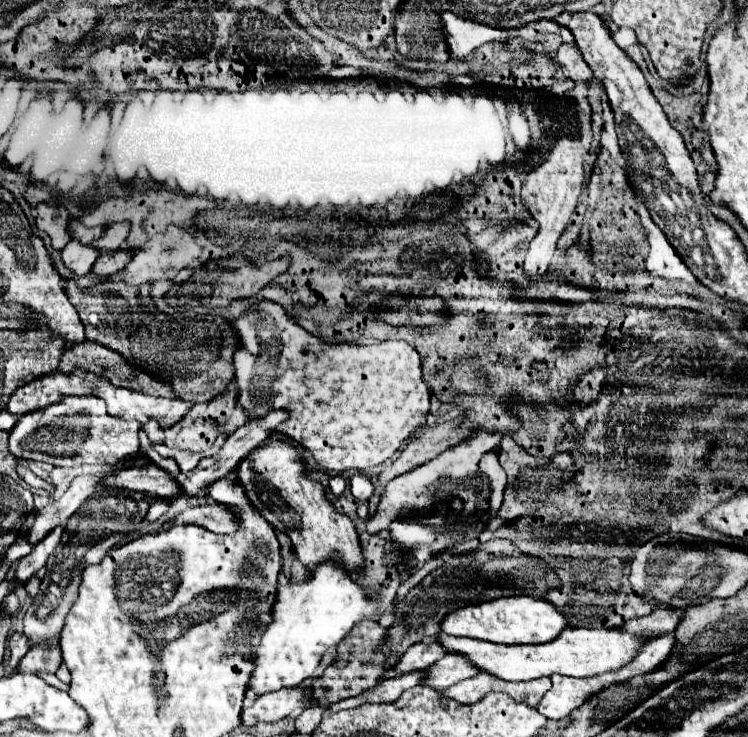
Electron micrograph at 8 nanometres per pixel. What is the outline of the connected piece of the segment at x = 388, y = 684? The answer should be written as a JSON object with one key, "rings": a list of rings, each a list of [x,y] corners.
{"rings":[[[424,672],[400,674],[400,676],[396,676],[396,678],[390,678],[390,680],[384,680],[384,682],[376,684],[374,688],[364,690],[364,692],[358,694],[358,696],[352,696],[352,698],[346,698],[346,700],[340,700],[340,702],[332,704],[330,710],[332,710],[332,712],[338,712],[338,710],[348,710],[348,708],[358,708],[358,706],[362,706],[362,704],[396,702],[398,696],[400,696],[404,690],[422,684],[420,678],[424,678]]]}

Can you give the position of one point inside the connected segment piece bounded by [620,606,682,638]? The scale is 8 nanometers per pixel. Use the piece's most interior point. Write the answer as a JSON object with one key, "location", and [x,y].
{"location":[662,620]}

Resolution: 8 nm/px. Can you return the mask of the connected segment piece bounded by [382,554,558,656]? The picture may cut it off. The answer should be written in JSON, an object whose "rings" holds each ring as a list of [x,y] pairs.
{"rings":[[[474,554],[474,556],[454,556],[448,564],[444,564],[442,568],[430,572],[418,586],[414,586],[406,598],[396,606],[394,610],[394,622],[392,626],[386,630],[384,642],[382,642],[382,652],[386,656],[402,656],[412,644],[422,642],[426,638],[436,638],[440,634],[440,622],[444,618],[444,614],[460,608],[460,606],[470,606],[476,602],[486,602],[492,598],[500,598],[500,596],[512,596],[512,594],[528,594],[528,596],[544,596],[546,590],[550,590],[552,586],[558,584],[556,574],[550,570],[550,566],[540,560],[540,558],[532,558],[532,556],[524,556],[524,554],[504,554],[504,556],[484,556],[484,554]]]}

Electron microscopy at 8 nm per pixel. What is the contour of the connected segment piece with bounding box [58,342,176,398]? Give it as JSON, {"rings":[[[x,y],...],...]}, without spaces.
{"rings":[[[82,342],[82,344],[78,344],[78,346],[74,346],[74,348],[70,348],[70,350],[66,350],[66,352],[62,354],[60,364],[58,364],[58,370],[60,370],[60,372],[68,372],[68,370],[76,370],[76,368],[86,370],[86,372],[94,372],[94,374],[98,374],[98,376],[110,380],[114,386],[130,388],[130,390],[144,392],[144,394],[150,394],[150,396],[176,398],[176,394],[174,394],[170,388],[166,388],[166,384],[154,380],[152,376],[148,376],[148,374],[144,374],[144,372],[136,372],[136,368],[124,364],[124,358],[122,358],[118,352],[114,352],[114,350],[110,350],[110,348],[104,348],[104,346],[100,346],[100,344],[94,344],[94,342]]]}

